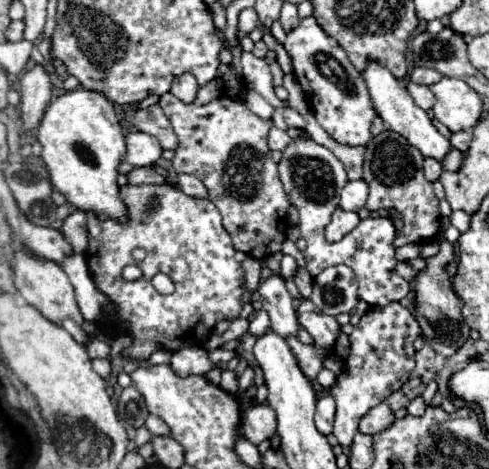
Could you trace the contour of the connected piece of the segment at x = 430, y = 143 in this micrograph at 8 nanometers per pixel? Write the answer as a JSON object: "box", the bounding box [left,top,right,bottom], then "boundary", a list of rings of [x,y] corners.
{"box":[362,60,450,160],"boundary":[[[368,60],[362,78],[368,86],[372,104],[376,108],[376,112],[382,118],[382,124],[386,130],[396,130],[398,134],[402,134],[404,138],[408,138],[408,142],[412,142],[412,146],[416,146],[424,158],[436,158],[442,160],[444,154],[450,150],[450,142],[432,126],[428,114],[424,110],[420,110],[412,98],[408,98],[408,90],[406,90],[406,82],[398,80],[382,62],[378,60]]]}

